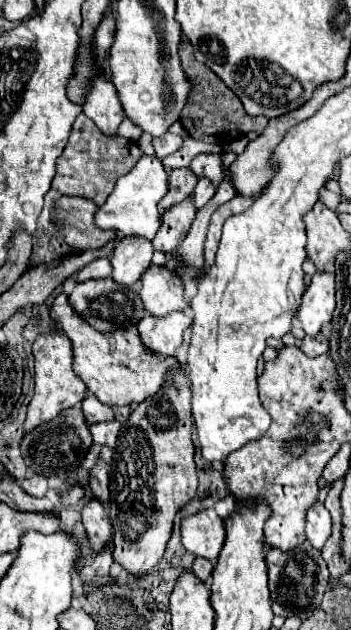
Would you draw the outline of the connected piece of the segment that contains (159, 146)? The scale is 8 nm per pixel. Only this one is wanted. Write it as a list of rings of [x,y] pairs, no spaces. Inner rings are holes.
[[[167,132],[167,134],[161,136],[161,138],[153,138],[152,145],[154,146],[158,158],[163,159],[169,156],[169,154],[177,152],[177,150],[183,146],[183,138]]]

